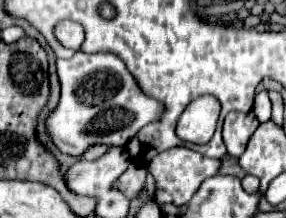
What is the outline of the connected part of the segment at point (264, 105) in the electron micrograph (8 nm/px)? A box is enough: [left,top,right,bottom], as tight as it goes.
[254,91,270,121]

